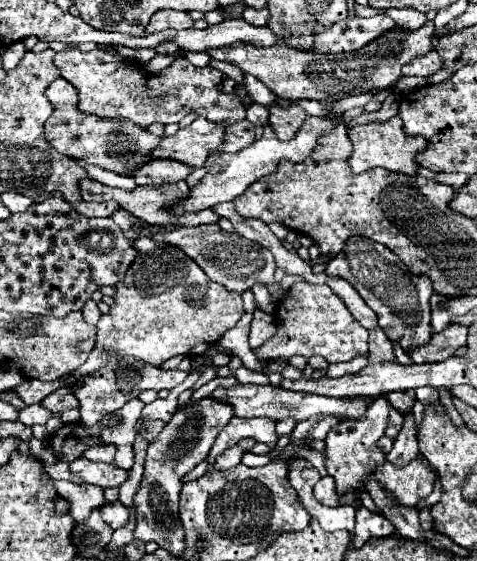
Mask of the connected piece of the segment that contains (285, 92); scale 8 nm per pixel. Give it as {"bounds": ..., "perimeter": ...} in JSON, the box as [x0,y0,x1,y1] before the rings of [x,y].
{"bounds":[209,23,433,101],"perimeter":[[[425,23],[415,31],[389,29],[381,37],[373,39],[369,45],[353,53],[341,55],[319,55],[309,51],[281,47],[253,47],[253,45],[231,45],[225,49],[211,49],[209,55],[219,61],[229,61],[243,73],[255,75],[263,85],[267,85],[281,99],[315,99],[315,101],[339,101],[349,95],[365,93],[371,89],[385,89],[401,77],[401,67],[415,57],[429,53],[433,49],[433,23]]]}

